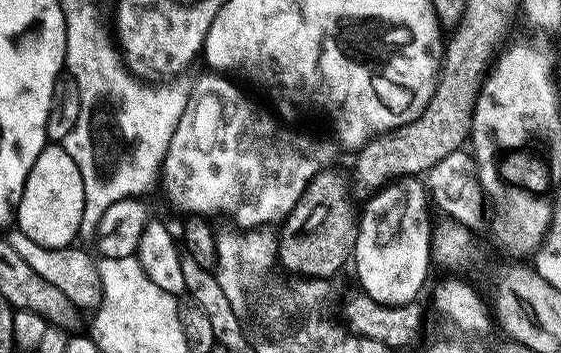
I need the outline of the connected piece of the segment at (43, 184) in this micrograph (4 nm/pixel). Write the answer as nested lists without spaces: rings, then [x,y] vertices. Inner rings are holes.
[[[48,143],[41,155],[37,155],[37,163],[33,163],[25,179],[17,206],[17,228],[41,247],[66,249],[74,242],[71,240],[78,235],[79,229],[84,228],[84,203],[85,187],[77,163],[73,163],[62,144]]]

